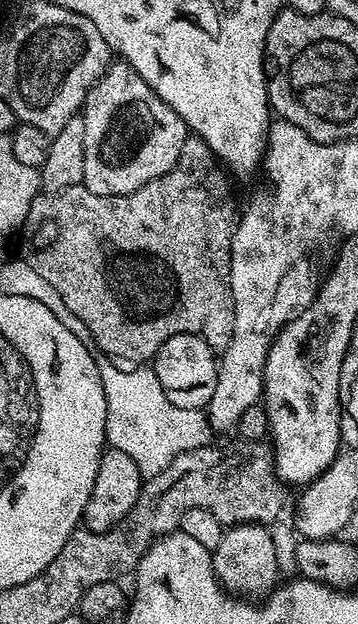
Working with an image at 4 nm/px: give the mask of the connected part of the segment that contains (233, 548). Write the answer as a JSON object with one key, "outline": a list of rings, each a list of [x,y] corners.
{"outline":[[[233,525],[225,528],[218,547],[212,550],[212,566],[229,594],[245,599],[264,599],[277,588],[282,577],[277,556],[274,555],[278,541],[268,532],[262,525]]]}

